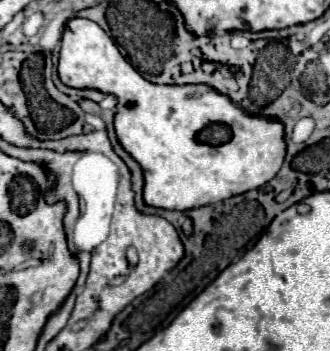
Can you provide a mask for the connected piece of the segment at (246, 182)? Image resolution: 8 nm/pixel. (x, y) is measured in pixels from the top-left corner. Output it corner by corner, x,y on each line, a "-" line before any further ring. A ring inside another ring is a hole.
70,19
64,27
62,33
62,47
60,47
60,57
58,57
58,77
64,85
74,87
74,89
96,89
108,95
114,95
118,99
116,103
116,113
114,113
114,129
116,129
116,137
120,141
120,145
140,163
142,173
144,173
144,203
150,207
158,207
158,209
168,209
168,211
190,211
190,209
198,209
204,205
212,205
216,201
246,193
250,189
258,189
264,183
268,183
282,167
284,155
286,155
286,145
284,145
284,125
280,125
280,121
268,121
268,117
248,117
238,105
232,105
232,101
228,101
228,97
216,93
214,89
208,89
206,85
152,85
150,81
146,81
128,61
124,61
124,57
120,57
120,51
116,49
112,37
108,37
100,25
96,25
94,21
88,19
-
216,125
224,125
224,129
220,131
218,137
218,129
214,131
212,127

